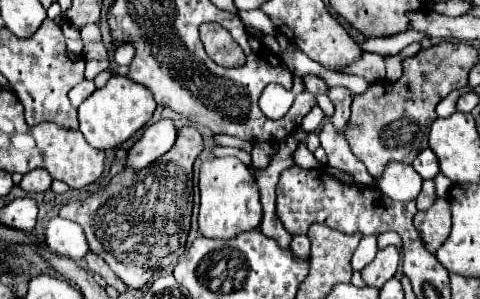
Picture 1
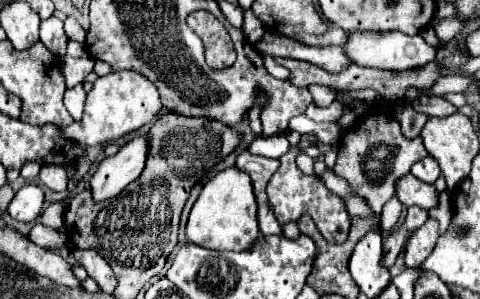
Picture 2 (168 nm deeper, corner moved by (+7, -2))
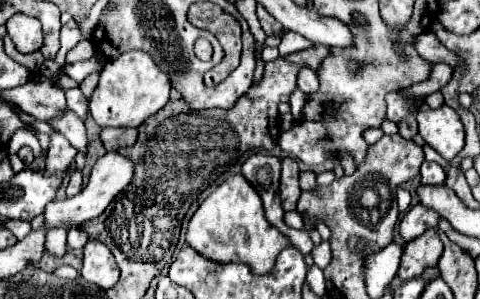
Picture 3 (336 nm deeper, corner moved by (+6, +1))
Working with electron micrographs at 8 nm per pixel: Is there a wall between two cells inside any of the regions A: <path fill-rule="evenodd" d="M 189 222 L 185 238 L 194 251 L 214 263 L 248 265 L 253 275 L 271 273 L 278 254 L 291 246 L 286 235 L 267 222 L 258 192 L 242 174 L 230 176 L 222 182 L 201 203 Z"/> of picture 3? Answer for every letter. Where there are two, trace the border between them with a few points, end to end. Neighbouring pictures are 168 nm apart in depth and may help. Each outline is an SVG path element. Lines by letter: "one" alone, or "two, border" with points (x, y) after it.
A: one

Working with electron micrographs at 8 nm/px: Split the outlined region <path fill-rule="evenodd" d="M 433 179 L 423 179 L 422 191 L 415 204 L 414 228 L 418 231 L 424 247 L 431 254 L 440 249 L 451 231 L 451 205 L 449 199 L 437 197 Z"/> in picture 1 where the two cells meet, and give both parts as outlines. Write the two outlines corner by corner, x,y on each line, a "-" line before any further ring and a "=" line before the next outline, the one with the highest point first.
423,179
422,191
420,191
415,201
417,211
427,211
428,208
431,208
437,199
436,190
437,188
433,179
=
437,197
427,211
417,211
413,218
424,247
431,254
440,249
451,231
451,205
449,199

